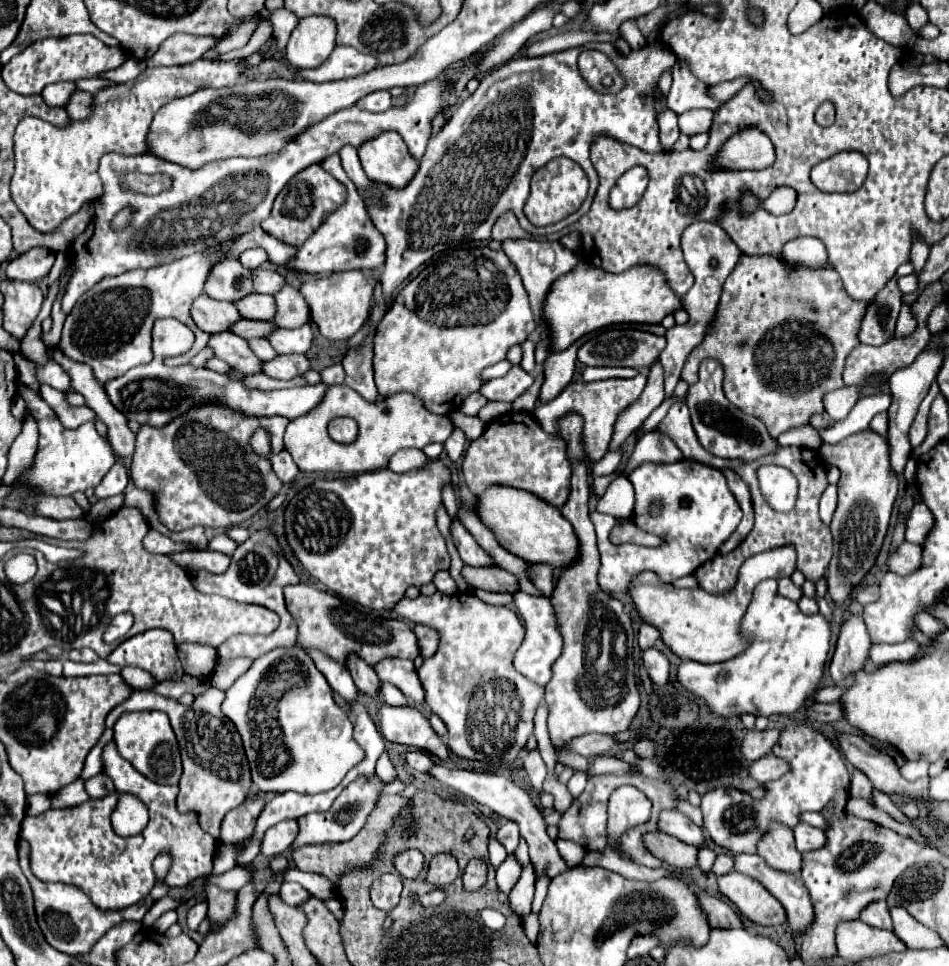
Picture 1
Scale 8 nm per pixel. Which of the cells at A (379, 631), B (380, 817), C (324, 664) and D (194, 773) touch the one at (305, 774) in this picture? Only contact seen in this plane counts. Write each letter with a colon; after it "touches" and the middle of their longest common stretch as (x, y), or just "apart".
A: touches (302, 647)
B: apart
C: touches (320, 671)
D: touches (240, 737)

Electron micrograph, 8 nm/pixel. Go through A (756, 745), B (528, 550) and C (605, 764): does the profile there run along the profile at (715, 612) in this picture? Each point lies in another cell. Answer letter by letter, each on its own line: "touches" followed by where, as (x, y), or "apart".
A: apart
B: apart
C: apart

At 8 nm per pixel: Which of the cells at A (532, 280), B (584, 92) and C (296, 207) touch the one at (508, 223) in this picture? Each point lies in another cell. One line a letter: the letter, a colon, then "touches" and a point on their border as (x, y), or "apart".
A: touches (514, 238)
B: touches (517, 220)
C: apart

